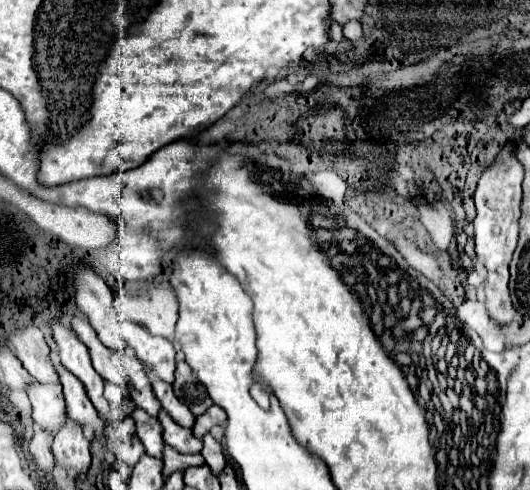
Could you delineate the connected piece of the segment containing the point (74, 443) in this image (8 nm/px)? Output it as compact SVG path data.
M67 418L67 422L59 428L53 440L53 456L59 466L65 470L73 468L77 474L87 472L91 464L91 452L89 452L89 440L83 434L81 424L75 424Z

